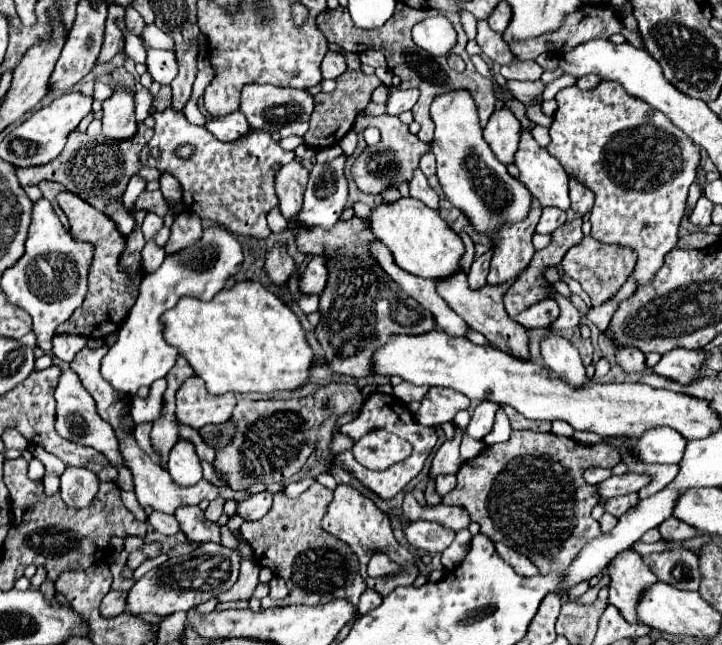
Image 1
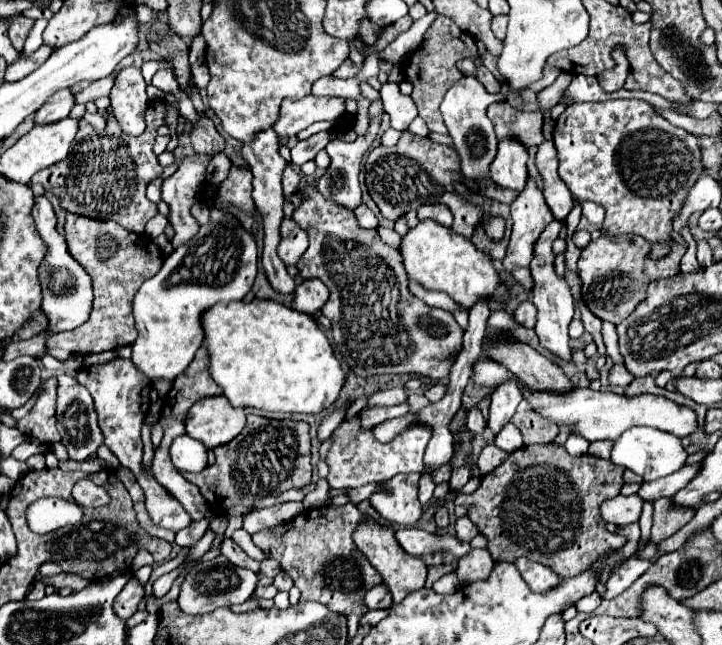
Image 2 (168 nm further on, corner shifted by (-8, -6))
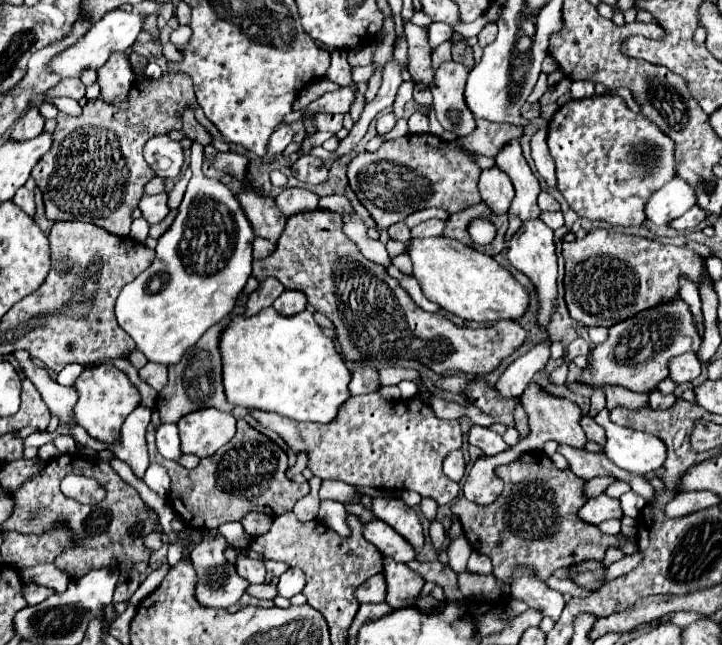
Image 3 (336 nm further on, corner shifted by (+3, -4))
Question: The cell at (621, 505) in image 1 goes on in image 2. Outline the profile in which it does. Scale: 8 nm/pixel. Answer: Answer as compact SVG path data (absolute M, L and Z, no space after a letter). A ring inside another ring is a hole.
M617 495L601 505L601 515L605 521L615 525L629 525L639 521L643 499L637 495Z

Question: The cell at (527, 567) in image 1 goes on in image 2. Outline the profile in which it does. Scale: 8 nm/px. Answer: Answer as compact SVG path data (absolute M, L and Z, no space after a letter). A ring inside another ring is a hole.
M527 557L515 559L515 567L519 569L521 577L527 581L527 585L535 593L547 591L547 589L551 589L551 587L555 587L559 583L559 577L551 569L547 569L545 565L539 565L535 561L527 561Z

